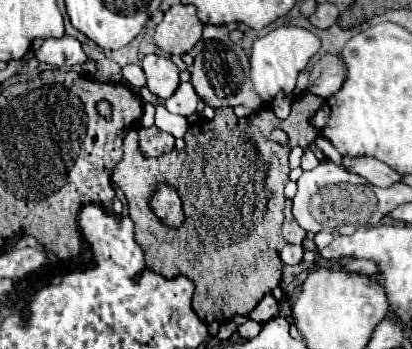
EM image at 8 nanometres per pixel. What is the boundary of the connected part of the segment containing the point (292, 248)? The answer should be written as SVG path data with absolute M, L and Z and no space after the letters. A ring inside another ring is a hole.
M284 245L284 249L280 251L280 259L286 263L286 265L298 265L302 261L302 255L304 255L304 249L302 245Z

